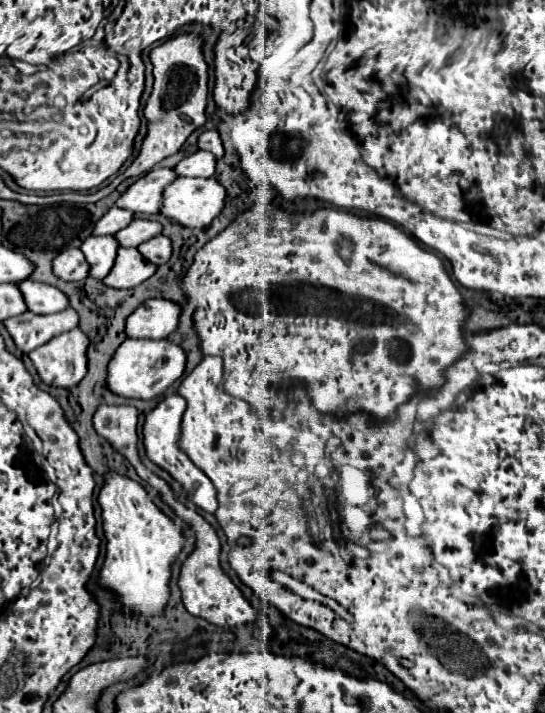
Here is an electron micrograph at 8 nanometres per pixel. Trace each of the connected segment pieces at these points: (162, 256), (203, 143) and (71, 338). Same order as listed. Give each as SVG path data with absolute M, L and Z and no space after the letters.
M157 235L157 237L153 237L151 241L141 243L137 249L141 251L141 255L143 255L147 261L151 261L151 263L155 263L155 265L167 263L169 257L171 257L171 253L173 253L171 239L165 237L165 235Z
M203 131L199 135L199 149L211 151L217 159L221 159L225 155L225 149L223 149L223 143L221 143L221 137L217 131Z
M67 331L35 351L29 353L39 377L51 387L69 389L83 381L89 369L87 359L89 337L81 331Z

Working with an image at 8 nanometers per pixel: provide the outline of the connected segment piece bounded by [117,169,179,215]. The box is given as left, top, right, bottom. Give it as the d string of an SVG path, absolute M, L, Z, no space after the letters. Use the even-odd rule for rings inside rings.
M153 169L141 179L137 179L119 199L117 207L129 209L133 213L159 213L163 203L163 191L179 175L175 169Z

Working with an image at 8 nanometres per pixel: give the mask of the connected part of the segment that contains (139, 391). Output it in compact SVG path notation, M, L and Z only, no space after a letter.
M125 339L111 359L107 385L113 393L133 399L155 399L161 397L183 373L185 373L187 355L183 347L175 345L169 339L153 341L153 339Z

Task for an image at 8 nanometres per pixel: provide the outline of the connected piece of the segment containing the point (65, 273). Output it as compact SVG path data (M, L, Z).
M65 249L53 259L53 271L63 281L81 281L89 277L89 263L81 249Z

